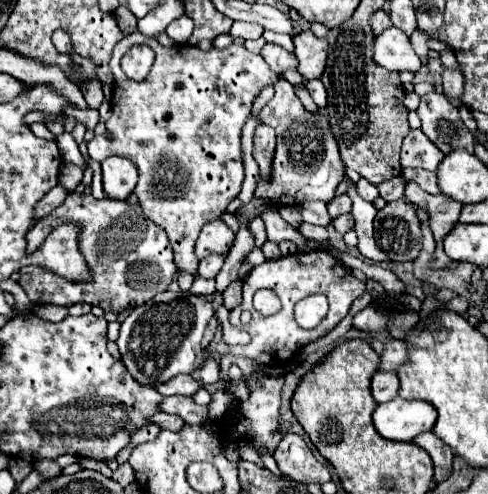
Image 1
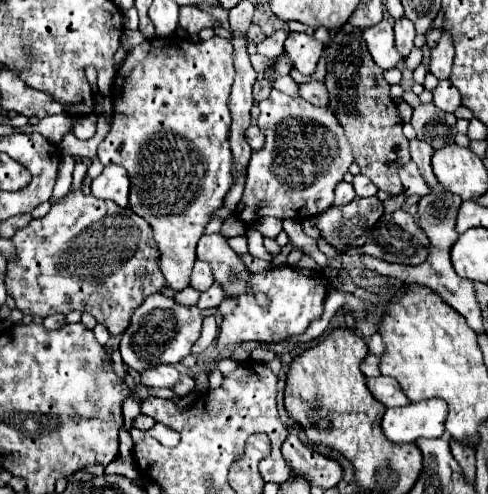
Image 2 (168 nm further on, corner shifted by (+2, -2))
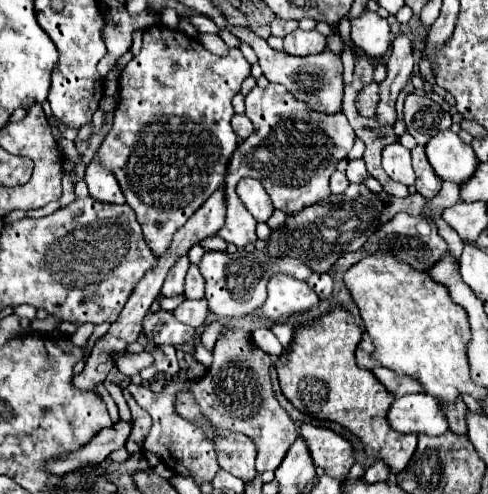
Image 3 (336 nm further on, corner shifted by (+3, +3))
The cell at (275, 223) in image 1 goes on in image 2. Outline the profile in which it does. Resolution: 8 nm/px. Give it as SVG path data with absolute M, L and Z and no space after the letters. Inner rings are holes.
M264 217L264 219L258 221L258 229L264 237L276 239L276 235L282 231L282 221L276 219L276 217Z

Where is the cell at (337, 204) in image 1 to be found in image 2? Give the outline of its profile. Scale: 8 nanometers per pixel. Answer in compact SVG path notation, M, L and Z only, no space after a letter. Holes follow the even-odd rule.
M342 181L342 183L338 183L340 187L336 187L336 195L334 195L334 203L332 205L336 205L336 207L342 207L342 205L346 205L348 201L352 201L354 197L356 197L356 193L354 193L354 187L350 185L350 183L346 183L346 181Z

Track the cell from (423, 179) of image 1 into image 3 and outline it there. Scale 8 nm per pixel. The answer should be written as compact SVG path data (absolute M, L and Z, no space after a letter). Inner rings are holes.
M399 142L383 148L383 170L389 178L405 186L413 186L415 182L415 172L411 168L411 152Z

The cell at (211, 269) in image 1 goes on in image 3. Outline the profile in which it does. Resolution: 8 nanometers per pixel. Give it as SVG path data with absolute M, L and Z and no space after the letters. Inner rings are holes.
M189 266L189 272L187 272L187 278L185 278L185 298L191 298L191 300L199 300L203 298L203 276L199 274L199 266Z

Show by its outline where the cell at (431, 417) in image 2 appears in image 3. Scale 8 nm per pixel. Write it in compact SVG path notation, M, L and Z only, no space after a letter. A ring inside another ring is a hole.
M409 394L393 402L389 424L403 434L427 434L441 436L447 432L447 418L437 400L429 394Z

